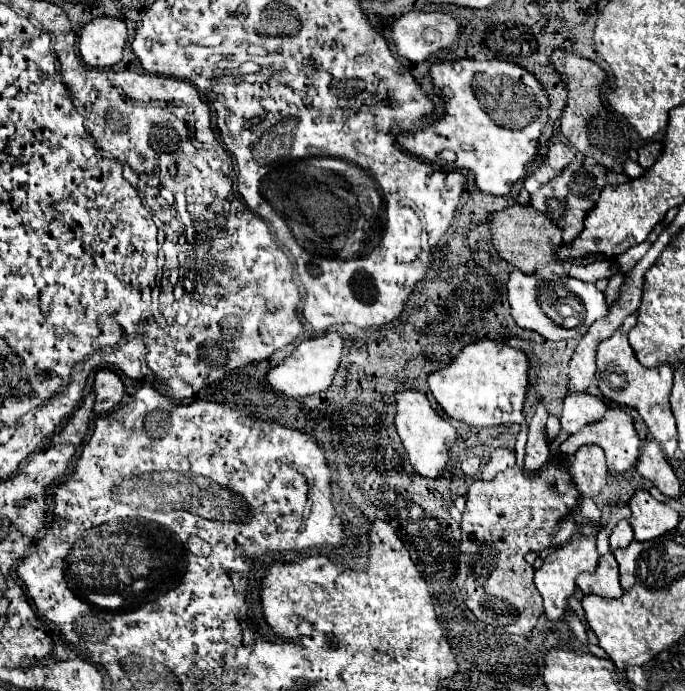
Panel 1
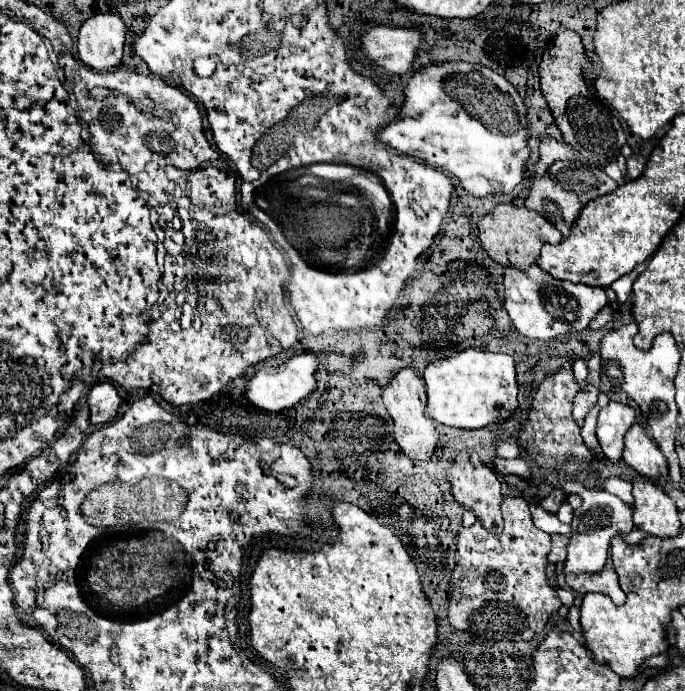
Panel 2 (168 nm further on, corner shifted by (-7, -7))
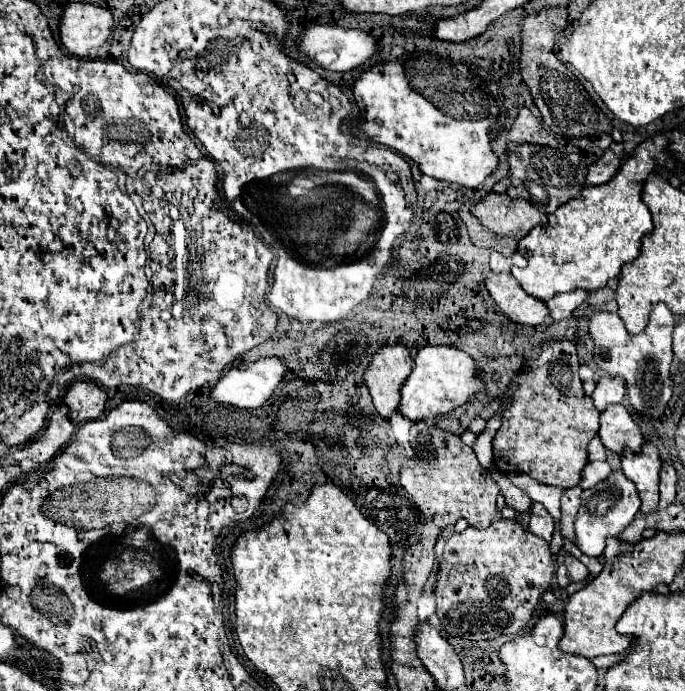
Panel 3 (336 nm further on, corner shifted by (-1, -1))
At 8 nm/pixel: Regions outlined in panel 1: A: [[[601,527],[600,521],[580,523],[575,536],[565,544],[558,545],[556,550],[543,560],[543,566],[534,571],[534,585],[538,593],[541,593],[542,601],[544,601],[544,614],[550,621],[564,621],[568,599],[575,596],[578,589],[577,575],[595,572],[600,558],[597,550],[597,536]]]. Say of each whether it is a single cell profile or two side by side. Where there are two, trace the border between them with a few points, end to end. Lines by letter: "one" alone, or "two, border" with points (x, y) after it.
A: one

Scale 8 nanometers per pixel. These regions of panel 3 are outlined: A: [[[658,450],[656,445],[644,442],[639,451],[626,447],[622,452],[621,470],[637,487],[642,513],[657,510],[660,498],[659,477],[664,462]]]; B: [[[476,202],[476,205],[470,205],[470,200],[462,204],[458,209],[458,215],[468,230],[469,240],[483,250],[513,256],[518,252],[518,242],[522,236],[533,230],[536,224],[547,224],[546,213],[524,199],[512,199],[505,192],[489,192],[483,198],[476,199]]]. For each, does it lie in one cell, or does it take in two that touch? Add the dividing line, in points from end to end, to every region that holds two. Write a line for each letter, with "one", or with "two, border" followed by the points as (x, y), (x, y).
A: one
B: one

